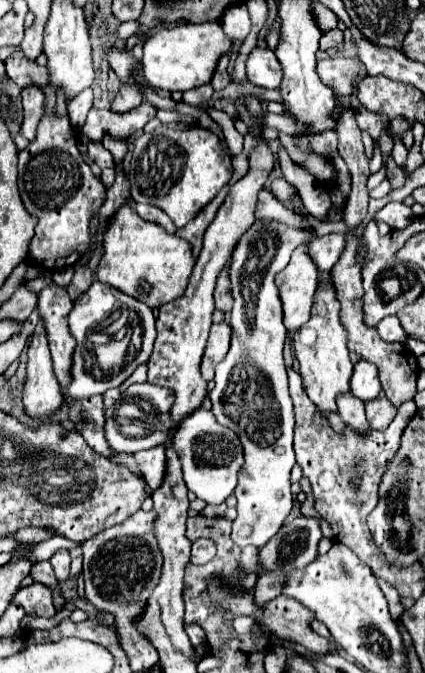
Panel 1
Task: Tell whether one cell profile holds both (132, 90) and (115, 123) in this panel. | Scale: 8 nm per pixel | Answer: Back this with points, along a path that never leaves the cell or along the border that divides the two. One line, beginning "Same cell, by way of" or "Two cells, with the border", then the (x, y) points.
Two cells, with the border (111, 109), (119, 113), (128, 112), (128, 110), (136, 108), (136, 106), (139, 106), (140, 104), (142, 104), (142, 102), (145, 101)

